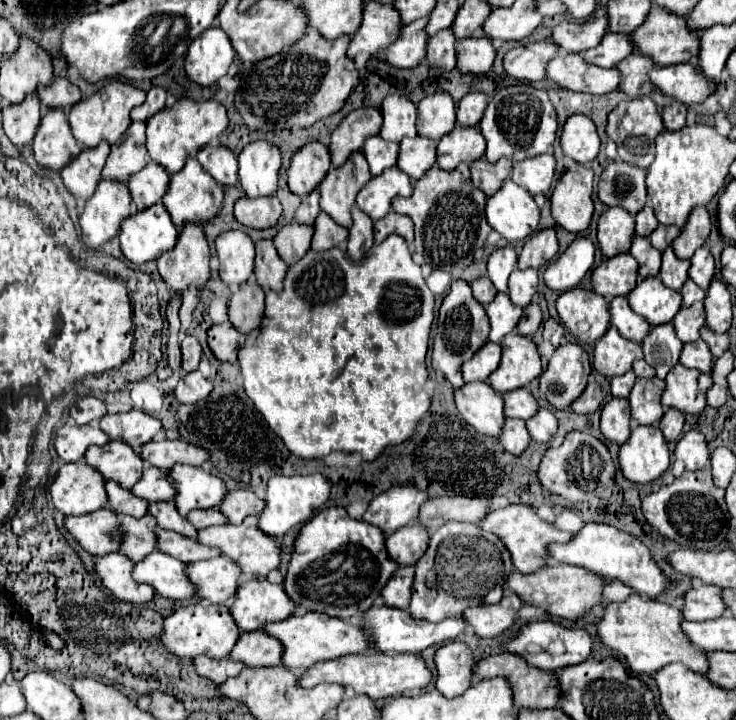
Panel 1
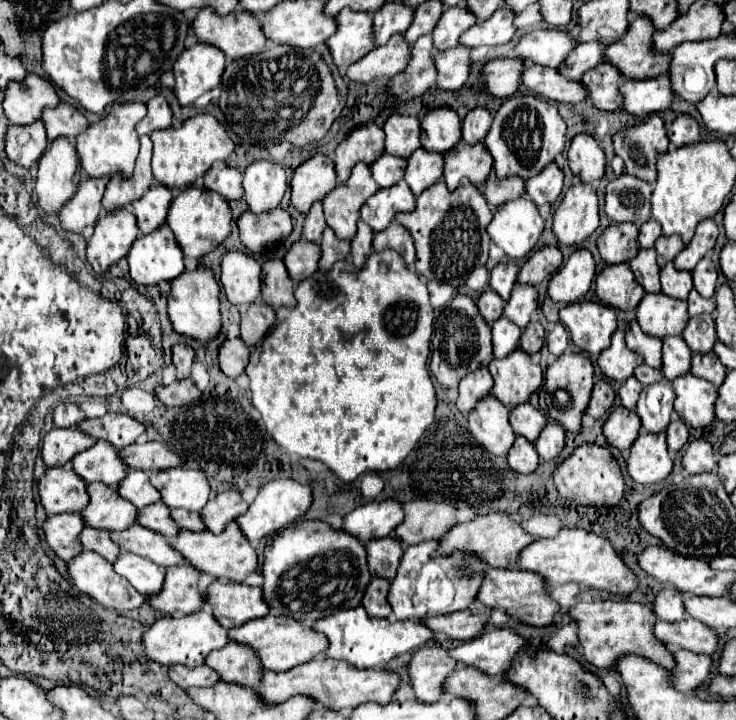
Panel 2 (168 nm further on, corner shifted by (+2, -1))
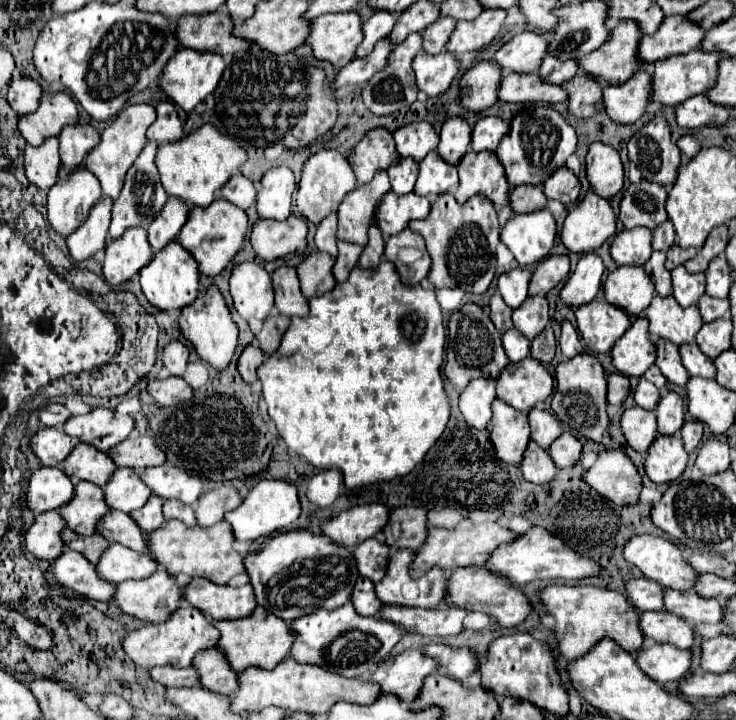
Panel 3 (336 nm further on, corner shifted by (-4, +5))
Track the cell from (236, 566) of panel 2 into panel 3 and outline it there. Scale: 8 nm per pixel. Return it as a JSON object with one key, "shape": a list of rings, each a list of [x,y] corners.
{"shape":[[[166,521],[160,529],[148,533],[148,551],[170,575],[186,573],[190,577],[204,577],[218,585],[226,585],[230,577],[244,573],[244,557],[232,549],[232,541],[232,529],[226,521],[212,527],[186,527],[182,521]]]}

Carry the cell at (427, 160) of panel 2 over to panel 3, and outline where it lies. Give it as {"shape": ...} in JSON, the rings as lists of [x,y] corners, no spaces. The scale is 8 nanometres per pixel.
{"shape":[[[436,151],[428,153],[420,163],[420,175],[416,181],[414,193],[434,199],[442,193],[452,191],[458,185],[458,171],[456,167],[448,165]]]}

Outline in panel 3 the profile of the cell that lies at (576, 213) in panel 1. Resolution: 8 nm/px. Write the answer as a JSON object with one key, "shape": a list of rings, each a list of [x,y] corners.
{"shape":[[[590,191],[578,205],[574,205],[574,209],[570,209],[560,239],[570,253],[584,255],[596,251],[614,233],[616,233],[614,209],[606,199]]]}

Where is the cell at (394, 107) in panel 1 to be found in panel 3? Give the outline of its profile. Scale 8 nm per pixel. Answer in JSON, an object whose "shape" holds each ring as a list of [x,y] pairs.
{"shape":[[[418,121],[396,129],[394,141],[400,157],[414,157],[420,163],[430,151],[436,151],[440,137],[430,123]]]}

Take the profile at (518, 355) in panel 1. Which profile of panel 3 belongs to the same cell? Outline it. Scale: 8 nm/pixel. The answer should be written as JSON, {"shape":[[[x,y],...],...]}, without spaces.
{"shape":[[[532,357],[526,361],[510,363],[498,377],[498,397],[512,405],[516,411],[528,413],[530,409],[544,405],[554,391],[554,379],[546,367]]]}

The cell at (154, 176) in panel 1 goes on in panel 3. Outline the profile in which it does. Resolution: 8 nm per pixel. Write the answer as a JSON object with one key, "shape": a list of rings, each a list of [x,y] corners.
{"shape":[[[174,197],[168,199],[168,203],[164,205],[164,209],[158,213],[158,217],[152,221],[148,229],[148,241],[154,253],[162,251],[170,241],[178,237],[180,229],[188,221],[188,213],[190,213],[190,207],[186,203]]]}

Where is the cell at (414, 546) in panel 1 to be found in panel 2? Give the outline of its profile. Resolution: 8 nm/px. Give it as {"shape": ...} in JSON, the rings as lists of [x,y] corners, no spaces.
{"shape":[[[396,537],[374,539],[366,543],[368,549],[368,565],[374,577],[384,577],[388,581],[394,579],[400,559],[404,555],[404,545]]]}

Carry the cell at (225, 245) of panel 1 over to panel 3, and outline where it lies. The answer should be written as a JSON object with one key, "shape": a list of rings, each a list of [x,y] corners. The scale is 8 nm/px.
{"shape":[[[258,263],[236,265],[230,277],[230,293],[234,307],[242,319],[264,321],[274,309],[272,279]]]}

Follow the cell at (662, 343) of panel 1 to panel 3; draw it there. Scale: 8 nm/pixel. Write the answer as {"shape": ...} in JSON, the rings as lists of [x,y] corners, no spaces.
{"shape":[[[688,343],[688,345],[680,345],[680,357],[682,357],[682,365],[688,369],[690,375],[698,375],[704,379],[716,379],[716,369],[714,369],[714,361],[710,361],[696,343]]]}

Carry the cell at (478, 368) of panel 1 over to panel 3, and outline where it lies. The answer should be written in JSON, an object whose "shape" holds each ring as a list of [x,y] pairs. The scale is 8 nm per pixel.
{"shape":[[[476,379],[460,395],[460,411],[472,429],[484,431],[492,419],[492,401],[496,399],[494,379]]]}

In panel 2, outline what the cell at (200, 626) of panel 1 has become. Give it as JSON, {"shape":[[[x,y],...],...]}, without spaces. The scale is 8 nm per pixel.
{"shape":[[[198,611],[184,617],[172,617],[172,619],[158,619],[146,633],[144,633],[144,645],[146,655],[152,661],[158,661],[162,665],[176,665],[184,663],[188,667],[204,665],[204,659],[210,651],[222,649],[228,645],[228,631],[216,621],[212,613]]]}

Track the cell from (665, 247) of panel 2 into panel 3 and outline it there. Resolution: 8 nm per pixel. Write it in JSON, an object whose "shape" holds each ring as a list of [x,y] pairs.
{"shape":[[[674,245],[668,253],[666,253],[666,269],[672,271],[678,265],[684,265],[688,259],[692,259],[698,253],[698,249],[690,247],[690,249],[682,249],[678,245]]]}

